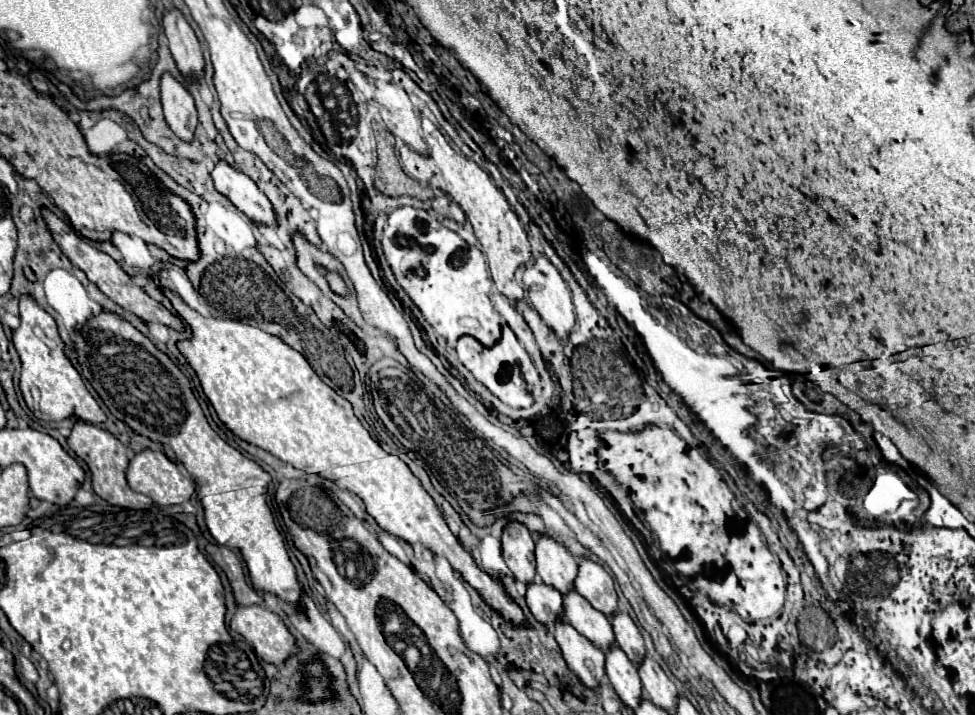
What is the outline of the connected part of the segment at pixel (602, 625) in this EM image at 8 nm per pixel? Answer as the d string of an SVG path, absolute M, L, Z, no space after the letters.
M576 591L564 595L564 609L566 609L566 621L576 631L580 631L580 635L584 635L594 647L606 653L616 645L612 623L606 619L604 613L596 611L582 595L578 595Z

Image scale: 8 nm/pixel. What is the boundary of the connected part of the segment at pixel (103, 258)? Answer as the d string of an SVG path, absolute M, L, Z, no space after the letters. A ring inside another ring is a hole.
M42 207L42 217L44 217L44 221L46 221L46 225L48 225L50 233L52 233L52 239L58 243L58 247L62 249L62 253L70 259L70 263L72 263L74 267L78 267L80 271L84 271L86 277L88 277L94 285L98 285L98 289L100 289L106 297L110 297L114 303L118 303L120 307L132 311L134 315L138 315L138 317L144 319L144 321L156 321L156 323L168 325L168 327L178 329L178 331L184 329L184 327L182 327L182 321L180 321L176 315L172 315L162 303L158 303L158 301L154 301L150 295L146 295L146 293L130 279L130 275L122 271L122 267L120 267L110 255L98 251L98 249L92 247L88 241L84 241L82 237L78 237L78 233L72 231L72 227L68 227L62 219L58 219L50 209Z

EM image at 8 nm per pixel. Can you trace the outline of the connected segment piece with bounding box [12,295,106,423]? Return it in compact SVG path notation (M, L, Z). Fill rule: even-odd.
M30 295L20 297L20 327L12 331L12 341L22 361L20 391L24 395L28 409L34 413L34 417L44 421L62 421L66 417L82 419L88 423L106 421L104 411L90 395L90 391L84 387L80 373L72 367L70 359L66 357L64 341L56 329L54 319ZM32 387L38 387L40 391L38 403L32 399L32 393L30 393Z

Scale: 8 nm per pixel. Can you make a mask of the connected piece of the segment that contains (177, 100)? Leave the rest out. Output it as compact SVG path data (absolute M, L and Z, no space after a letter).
M168 73L162 75L160 91L162 91L162 107L164 107L166 123L170 125L170 129L174 131L176 137L190 143L194 139L194 131L196 131L196 125L198 125L194 99Z

